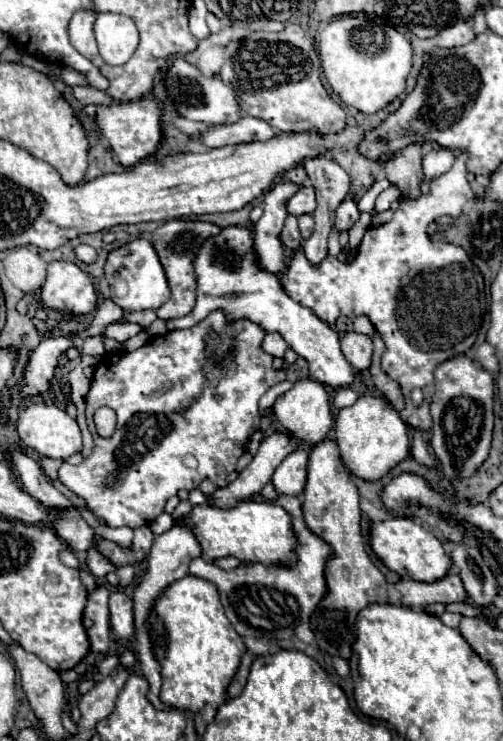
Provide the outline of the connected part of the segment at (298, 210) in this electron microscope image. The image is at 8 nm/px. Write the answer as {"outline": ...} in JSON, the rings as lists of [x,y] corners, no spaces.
{"outline":[[[303,185],[303,187],[287,201],[287,211],[289,211],[291,215],[295,215],[295,217],[315,211],[315,191],[311,189],[311,185]]]}

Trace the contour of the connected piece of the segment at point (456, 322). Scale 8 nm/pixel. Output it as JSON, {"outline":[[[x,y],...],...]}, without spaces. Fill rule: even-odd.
{"outline":[[[459,155],[455,165],[447,173],[431,181],[431,189],[427,195],[419,195],[417,199],[401,197],[399,209],[393,213],[393,219],[389,223],[379,225],[379,227],[369,227],[365,231],[365,237],[351,263],[339,261],[337,257],[327,255],[321,263],[313,265],[305,257],[303,251],[297,251],[285,275],[285,293],[293,301],[305,307],[311,307],[313,313],[319,319],[327,321],[329,325],[335,325],[339,317],[355,319],[359,315],[367,315],[371,319],[371,323],[383,335],[383,341],[387,347],[381,359],[381,369],[401,385],[403,395],[405,395],[405,409],[401,411],[401,417],[405,423],[413,427],[423,427],[423,429],[431,427],[429,403],[435,391],[435,383],[433,383],[435,367],[455,355],[455,345],[459,343],[455,339],[463,339],[463,353],[465,353],[475,343],[475,337],[481,327],[481,305],[479,305],[479,285],[483,281],[481,271],[477,269],[477,265],[473,265],[473,261],[469,259],[463,247],[453,245],[453,243],[431,241],[427,235],[427,225],[433,219],[441,215],[449,215],[449,217],[459,215],[463,205],[475,197],[475,193],[471,191],[467,183],[465,161],[467,157]],[[413,389],[421,389],[425,395],[419,407],[413,405],[409,397]]]}

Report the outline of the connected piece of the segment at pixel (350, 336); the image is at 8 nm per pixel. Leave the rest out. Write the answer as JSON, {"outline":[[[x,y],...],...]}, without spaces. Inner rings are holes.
{"outline":[[[347,331],[341,337],[341,349],[343,349],[343,355],[347,357],[347,361],[351,361],[351,365],[355,365],[355,369],[359,369],[359,371],[369,369],[371,357],[373,357],[373,341],[369,335]]]}

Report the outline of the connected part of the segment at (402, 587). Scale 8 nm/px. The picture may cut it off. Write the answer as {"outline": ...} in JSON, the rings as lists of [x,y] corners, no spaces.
{"outline":[[[451,571],[445,579],[435,583],[419,583],[409,577],[403,577],[395,585],[403,593],[403,605],[413,609],[423,609],[431,603],[463,603],[467,601],[467,593],[463,589],[463,581],[459,573]]]}

